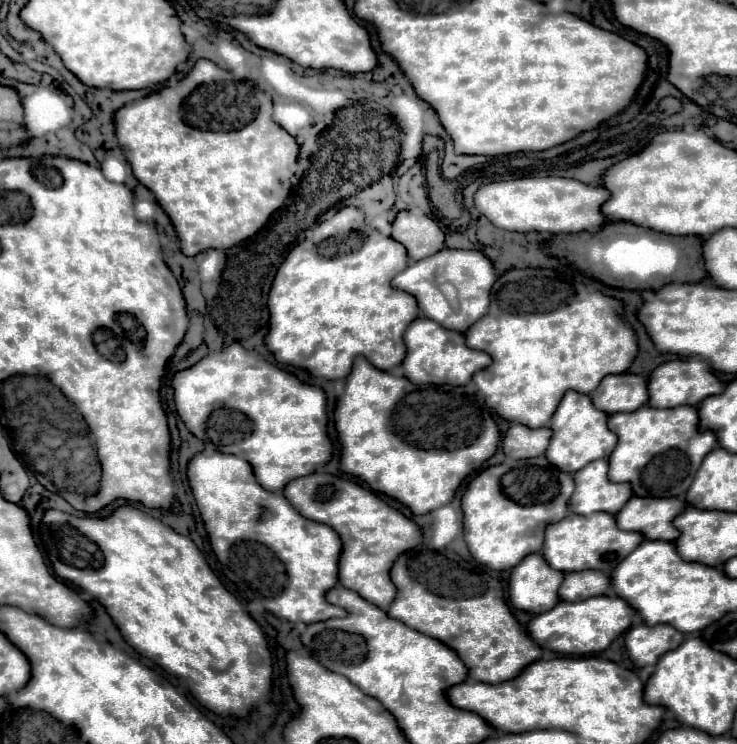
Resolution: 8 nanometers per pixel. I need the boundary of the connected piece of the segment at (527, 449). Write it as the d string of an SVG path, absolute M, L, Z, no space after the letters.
M513 424L503 436L503 452L509 458L535 458L543 456L549 448L553 430L549 426L529 428L523 424Z

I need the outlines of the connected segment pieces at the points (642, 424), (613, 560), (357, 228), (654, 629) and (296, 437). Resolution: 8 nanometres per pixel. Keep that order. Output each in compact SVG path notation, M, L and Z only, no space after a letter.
M649 404L635 412L617 412L609 416L609 428L617 434L619 442L609 456L609 480L631 482L635 496L645 498L667 498L685 496L703 458L717 446L717 436L713 430L701 428L701 418L697 406L677 406L677 408L653 408Z
M593 512L587 516L581 514L569 514L565 520L549 524L545 530L545 548L543 556L549 562L551 568L561 572L579 572L579 570L601 570L605 574L611 574L615 566L633 552L643 542L641 532L625 532L617 526L615 514L609 512Z
M341 208L333 218L313 228L309 236L289 252L277 270L267 302L271 312L267 348L275 354L277 362L305 368L311 376L327 380L347 378L357 356L365 356L375 368L381 370L401 366L407 356L403 334L419 316L419 302L409 292L393 288L391 280L407 266L409 256L403 244L369 226L359 208Z
M639 622L631 626L629 632L625 634L627 652L637 666L657 664L657 660L665 652L677 648L681 642L683 642L683 634L669 624L647 626Z
M237 342L221 352L211 352L193 368L181 370L173 376L175 406L187 428L207 444L223 454L245 456L257 472L257 482L271 492L281 492L291 480L309 476L317 466L325 466L333 458L333 442L327 434L327 394L301 382L295 374L281 370L277 364L267 362L255 352L245 350Z

